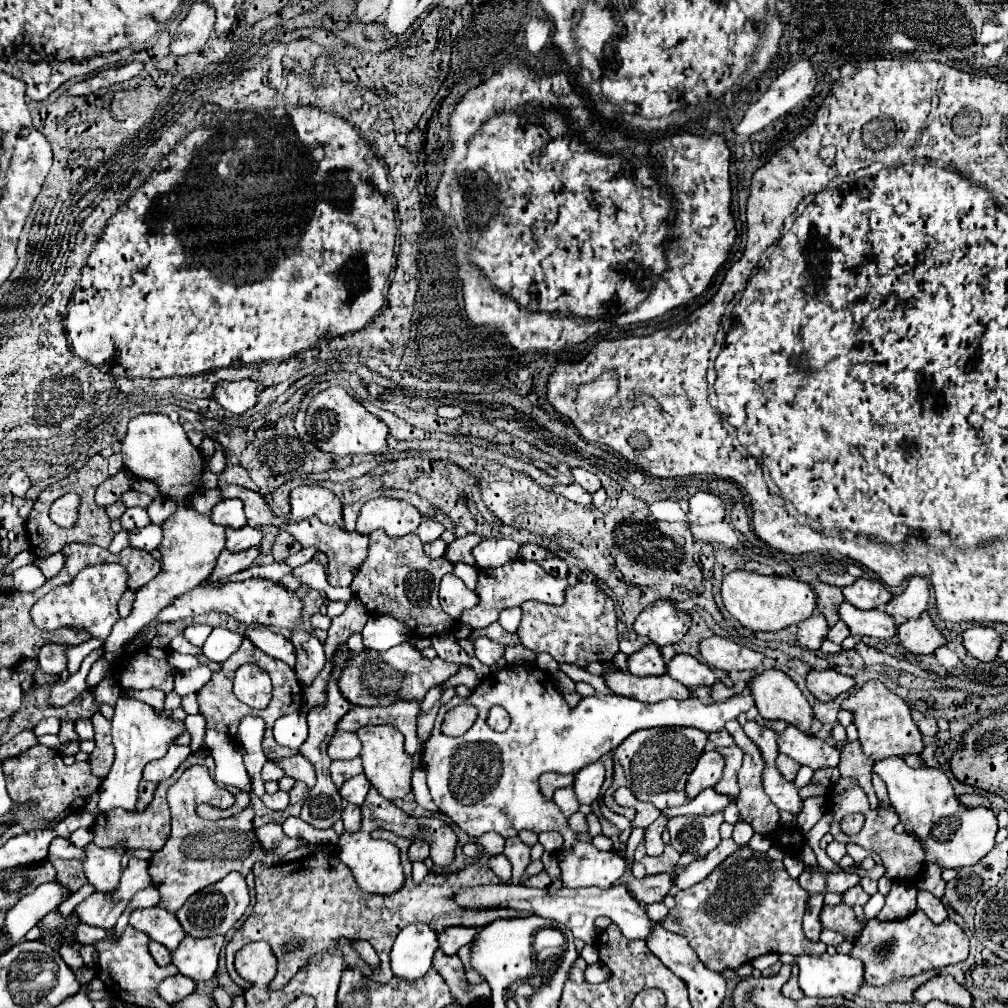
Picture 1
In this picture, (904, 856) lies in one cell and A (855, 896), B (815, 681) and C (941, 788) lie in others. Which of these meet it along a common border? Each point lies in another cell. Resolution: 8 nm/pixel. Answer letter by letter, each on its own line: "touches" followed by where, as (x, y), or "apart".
A: apart
B: apart
C: touches (918, 842)

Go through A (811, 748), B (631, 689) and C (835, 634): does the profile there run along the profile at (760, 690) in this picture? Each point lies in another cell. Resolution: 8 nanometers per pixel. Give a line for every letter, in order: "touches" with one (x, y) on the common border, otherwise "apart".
A: touches (799, 729)
B: apart
C: apart

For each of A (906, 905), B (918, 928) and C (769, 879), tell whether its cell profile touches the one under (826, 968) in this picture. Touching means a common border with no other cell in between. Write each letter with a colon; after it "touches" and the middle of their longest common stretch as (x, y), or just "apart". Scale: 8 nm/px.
A: apart
B: touches (863, 965)
C: touches (802, 954)

